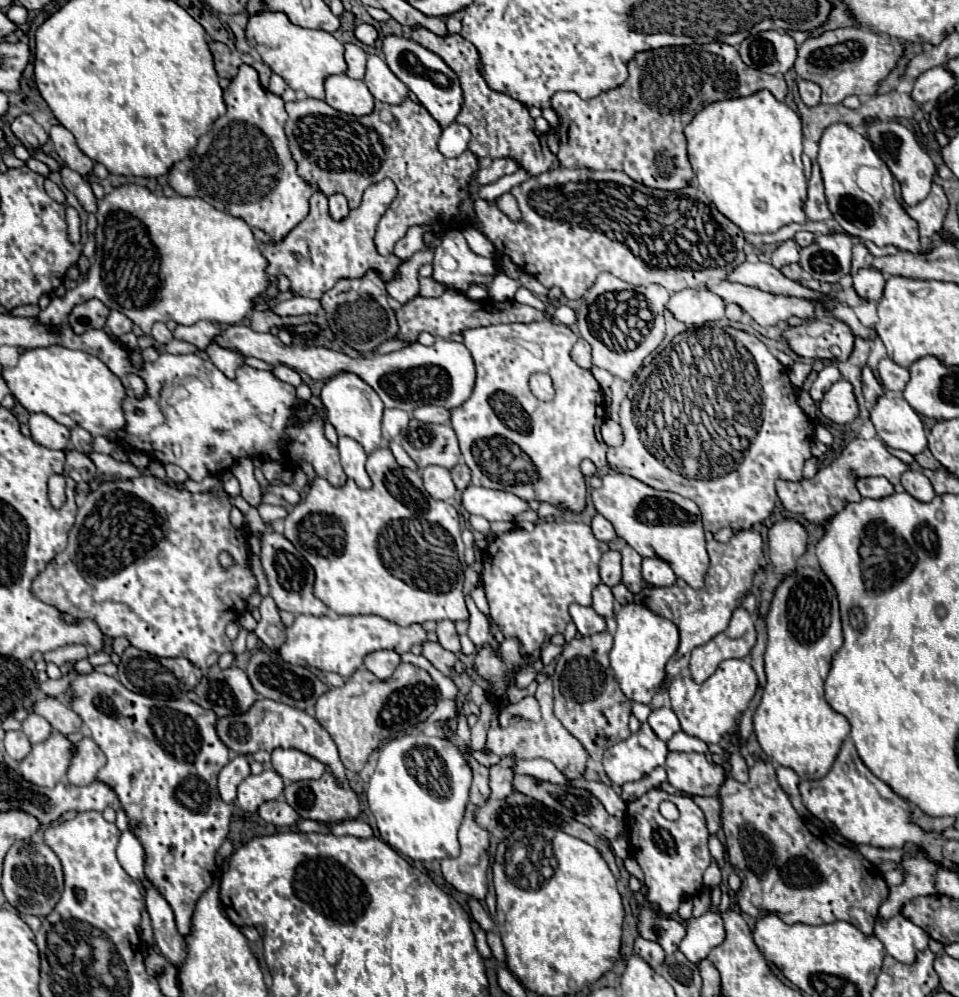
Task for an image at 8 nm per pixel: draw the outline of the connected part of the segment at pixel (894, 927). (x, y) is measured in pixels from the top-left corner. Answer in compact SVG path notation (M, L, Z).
M896 914L888 922L878 922L874 926L874 934L882 940L886 952L902 964L914 964L916 954L928 948L930 936L916 924L912 924L902 914Z

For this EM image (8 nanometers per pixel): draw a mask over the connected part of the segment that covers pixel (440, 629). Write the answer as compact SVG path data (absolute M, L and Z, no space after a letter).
M440 620L438 626L436 626L436 634L438 634L438 642L440 642L442 648L446 648L446 650L450 650L450 652L454 652L454 654L460 652L462 646L460 646L460 638L458 638L458 634L456 634L454 622L450 622L450 620Z

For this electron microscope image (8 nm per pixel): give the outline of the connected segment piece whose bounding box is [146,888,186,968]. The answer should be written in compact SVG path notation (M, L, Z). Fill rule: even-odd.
M156 888L146 890L146 910L150 914L154 938L156 938L156 944L160 948L162 956L170 964L180 968L186 960L186 940L176 930L176 922L174 922L170 904L164 900L164 896Z

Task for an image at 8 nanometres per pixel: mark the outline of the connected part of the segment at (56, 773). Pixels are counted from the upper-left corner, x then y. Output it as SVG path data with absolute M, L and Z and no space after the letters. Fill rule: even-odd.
M58 732L40 744L32 746L32 752L18 762L16 772L30 784L36 786L56 786L56 782L66 778L66 768L70 764L74 744Z

